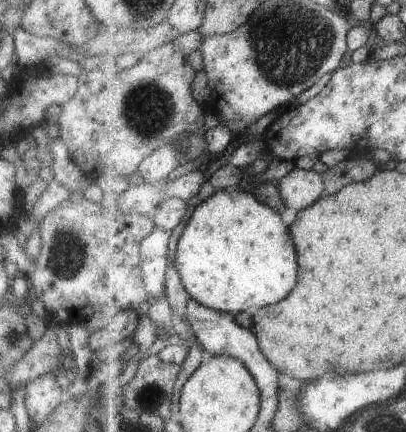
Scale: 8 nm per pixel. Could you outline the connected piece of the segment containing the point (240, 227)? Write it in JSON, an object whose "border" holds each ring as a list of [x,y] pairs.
{"border":[[[239,189],[217,190],[193,209],[178,239],[174,266],[180,272],[186,291],[198,303],[234,315],[245,311],[253,316],[266,305],[286,299],[298,281],[296,245],[282,215],[252,193]]]}

